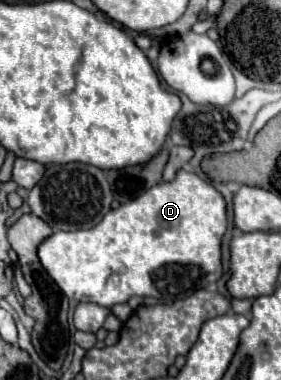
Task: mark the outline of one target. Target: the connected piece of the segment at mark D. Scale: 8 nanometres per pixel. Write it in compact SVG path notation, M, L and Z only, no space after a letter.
M181 171L171 183L159 183L137 199L109 211L99 225L85 231L57 231L39 247L39 261L59 285L59 289L75 301L113 307L127 303L129 297L153 297L163 303L185 299L199 289L213 289L223 277L221 241L227 233L227 205L223 195L197 173Z

